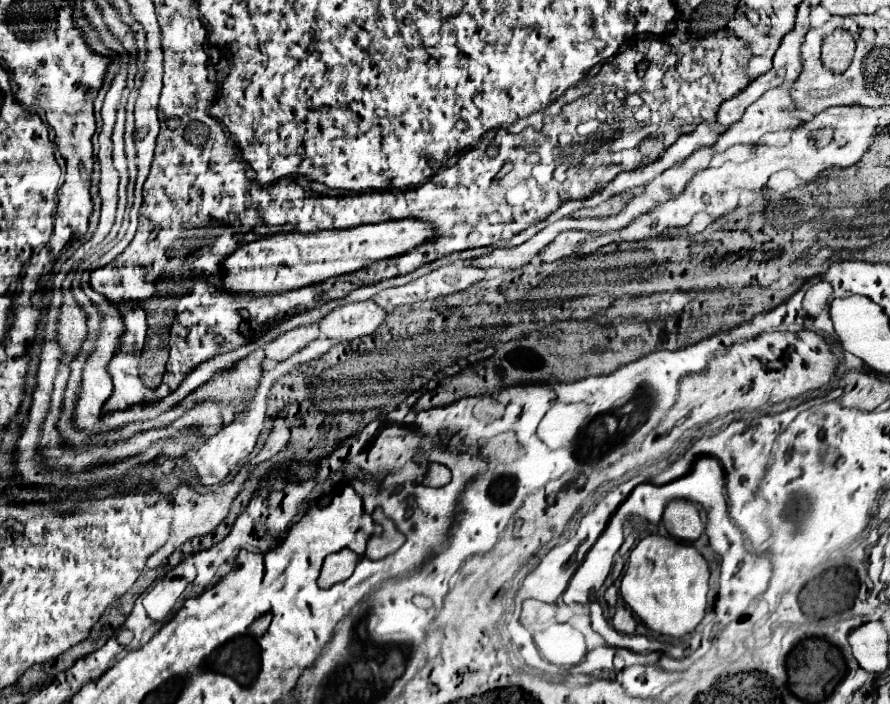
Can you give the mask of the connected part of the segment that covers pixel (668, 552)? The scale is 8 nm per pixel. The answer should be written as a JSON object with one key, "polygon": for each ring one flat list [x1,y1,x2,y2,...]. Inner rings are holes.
{"polygon":[[648,534,630,552,628,566,620,584,620,594,632,612,658,634,680,638,694,632,704,618,710,570,704,556,686,542]]}

